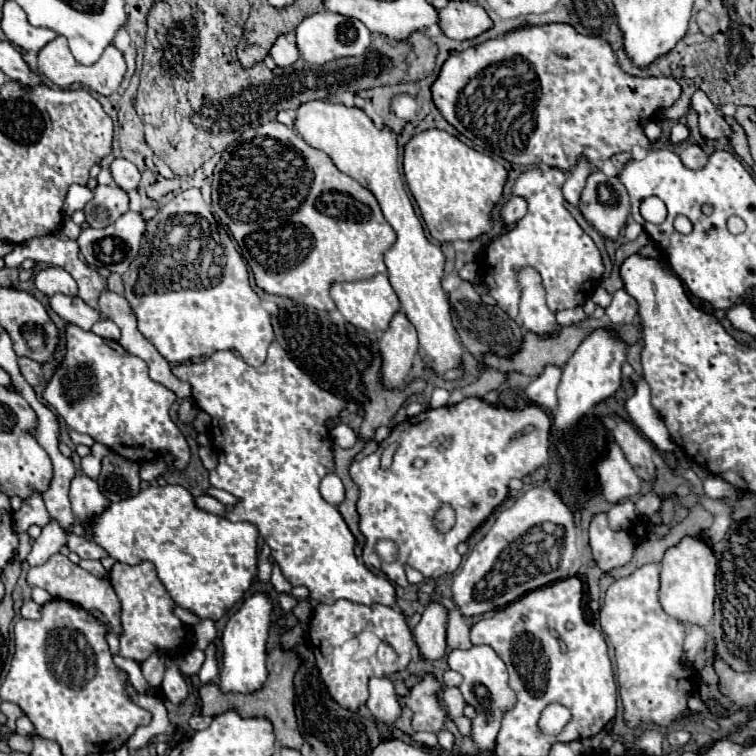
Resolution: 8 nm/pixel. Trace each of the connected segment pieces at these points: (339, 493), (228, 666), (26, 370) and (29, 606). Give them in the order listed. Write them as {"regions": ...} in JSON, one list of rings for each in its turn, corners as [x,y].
{"regions":[[[[327,473],[323,477],[323,481],[321,481],[321,497],[331,505],[339,505],[345,499],[343,483],[335,473]]],[[[259,593],[243,601],[241,609],[229,617],[223,635],[221,635],[221,647],[223,647],[223,665],[219,675],[219,689],[223,693],[255,693],[263,687],[267,679],[265,669],[265,643],[271,627],[271,601],[267,595]]],[[[19,357],[19,365],[21,365],[21,373],[25,375],[25,379],[31,383],[31,387],[37,387],[43,379],[43,371],[41,365],[27,359],[27,357]]],[[[27,601],[21,607],[21,615],[25,619],[37,619],[37,617],[41,617],[41,605],[37,605],[35,601]]]]}

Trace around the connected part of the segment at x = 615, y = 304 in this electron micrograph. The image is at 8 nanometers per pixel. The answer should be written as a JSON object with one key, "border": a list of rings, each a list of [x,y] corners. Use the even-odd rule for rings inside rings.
{"border":[[[621,289],[613,295],[613,301],[605,309],[605,315],[611,319],[613,325],[633,323],[637,319],[637,301],[633,301],[633,297],[625,289]]]}

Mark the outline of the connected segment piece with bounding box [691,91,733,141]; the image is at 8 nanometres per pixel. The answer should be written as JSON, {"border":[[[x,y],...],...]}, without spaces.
{"border":[[[695,91],[691,97],[691,107],[699,115],[699,131],[703,139],[707,141],[721,141],[721,139],[731,139],[733,129],[725,121],[723,115],[717,113],[715,105],[709,101],[709,97],[703,91]]]}

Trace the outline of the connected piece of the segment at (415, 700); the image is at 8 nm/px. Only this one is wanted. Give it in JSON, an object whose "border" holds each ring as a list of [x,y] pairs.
{"border":[[[427,675],[415,685],[405,699],[405,705],[413,709],[413,729],[437,733],[445,721],[445,711],[437,703],[437,691],[441,689],[435,675]]]}

